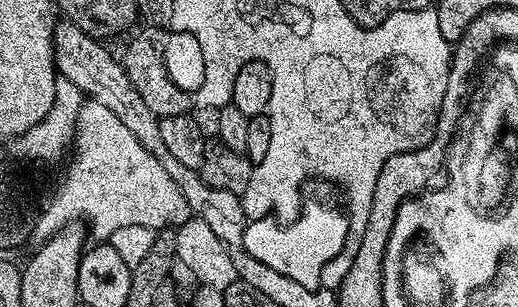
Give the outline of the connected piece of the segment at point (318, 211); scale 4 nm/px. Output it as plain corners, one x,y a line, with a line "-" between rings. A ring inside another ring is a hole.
311,205
307,213
303,213
303,221
280,223
274,216
263,217
259,221
246,222
243,238
245,251
253,255
265,267
273,267
281,275
289,275
301,287
315,289
315,277
319,277
319,269
323,269
323,261
343,245
343,217
339,213
331,213
327,205

